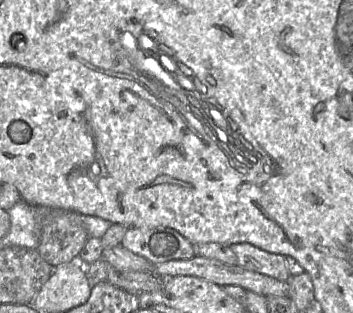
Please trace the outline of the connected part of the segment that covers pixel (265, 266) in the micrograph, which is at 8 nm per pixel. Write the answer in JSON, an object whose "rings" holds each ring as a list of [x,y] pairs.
{"rings":[[[247,242],[230,245],[237,257],[237,265],[250,271],[267,275],[279,281],[288,281],[291,277],[285,256],[260,249]]]}

